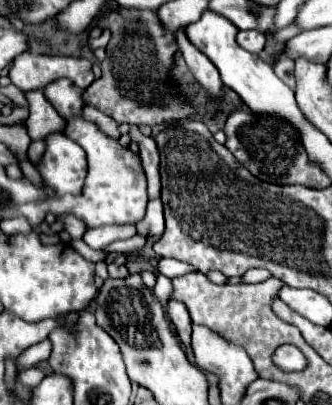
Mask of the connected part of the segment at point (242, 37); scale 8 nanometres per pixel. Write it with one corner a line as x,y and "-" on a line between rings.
239,31
237,43
249,53
259,53
265,45
265,35
261,31

